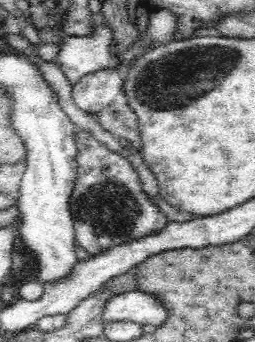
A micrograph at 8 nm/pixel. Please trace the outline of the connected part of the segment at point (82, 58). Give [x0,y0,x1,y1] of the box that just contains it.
[57,22,114,85]

